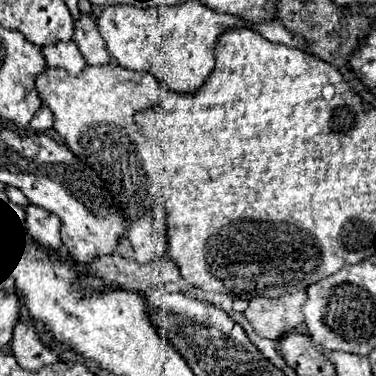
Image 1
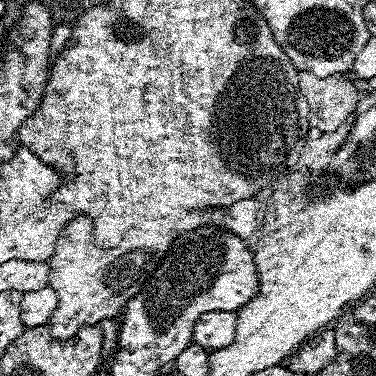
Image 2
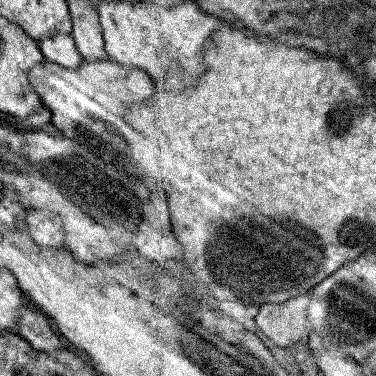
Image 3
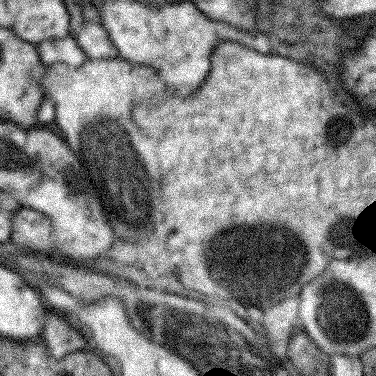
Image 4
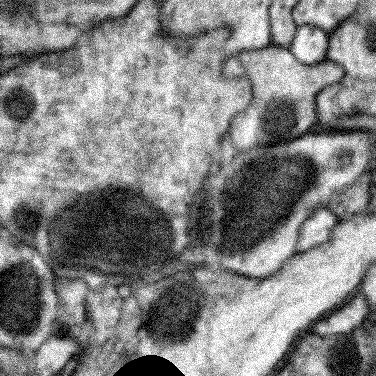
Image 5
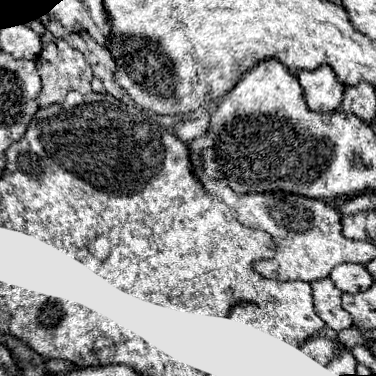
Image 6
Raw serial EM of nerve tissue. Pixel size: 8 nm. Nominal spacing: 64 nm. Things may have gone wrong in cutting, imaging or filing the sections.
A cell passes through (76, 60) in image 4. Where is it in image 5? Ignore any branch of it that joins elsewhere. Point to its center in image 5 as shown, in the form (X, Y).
(310, 45)

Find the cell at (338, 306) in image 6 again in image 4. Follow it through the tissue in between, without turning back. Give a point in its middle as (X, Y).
(93, 39)

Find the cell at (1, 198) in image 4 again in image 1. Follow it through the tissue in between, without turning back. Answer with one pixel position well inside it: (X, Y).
(17, 197)

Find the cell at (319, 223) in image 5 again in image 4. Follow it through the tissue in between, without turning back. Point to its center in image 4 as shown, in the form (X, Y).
(31, 230)

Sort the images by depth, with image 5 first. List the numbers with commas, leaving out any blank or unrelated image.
5, 6, 2, 3, 1, 4

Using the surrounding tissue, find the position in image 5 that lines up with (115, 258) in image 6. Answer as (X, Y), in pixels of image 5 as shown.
(82, 124)

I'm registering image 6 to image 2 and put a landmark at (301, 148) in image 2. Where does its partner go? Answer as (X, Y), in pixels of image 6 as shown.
(116, 94)

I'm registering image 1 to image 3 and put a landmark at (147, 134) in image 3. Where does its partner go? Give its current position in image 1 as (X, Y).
(152, 136)

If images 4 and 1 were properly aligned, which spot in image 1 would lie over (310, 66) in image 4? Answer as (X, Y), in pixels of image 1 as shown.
(313, 58)

